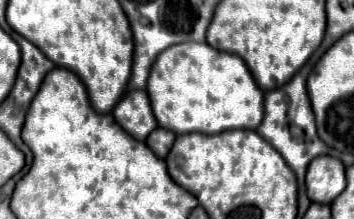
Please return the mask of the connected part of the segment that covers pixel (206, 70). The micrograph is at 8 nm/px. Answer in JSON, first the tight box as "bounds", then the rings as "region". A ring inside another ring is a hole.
{"bounds":[147,42,263,134],"region":[[[181,42],[161,52],[151,66],[147,78],[147,94],[157,124],[175,134],[187,134],[187,132],[219,134],[233,128],[255,130],[263,120],[263,92],[253,84],[253,76],[245,72],[245,64],[241,64],[241,58],[227,52],[217,52],[215,48],[209,48],[209,44],[205,42],[203,44]]]}

